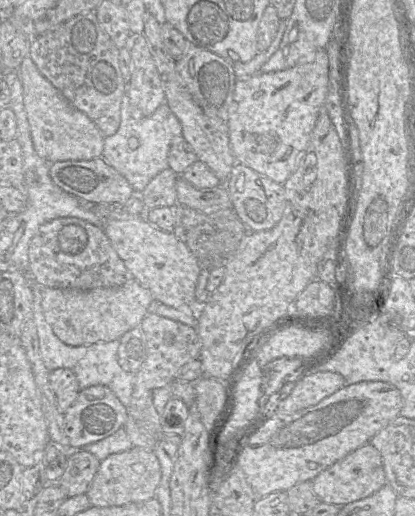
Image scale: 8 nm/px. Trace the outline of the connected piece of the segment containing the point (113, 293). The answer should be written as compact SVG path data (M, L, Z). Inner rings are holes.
M137 281L120 287L73 290L41 287L42 309L55 335L66 345L82 346L105 343L120 339L126 332L138 327L148 314L150 304L155 301L151 292Z

